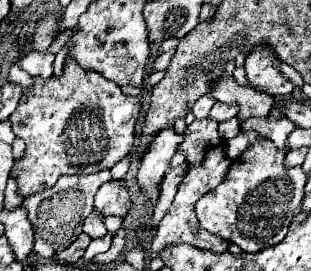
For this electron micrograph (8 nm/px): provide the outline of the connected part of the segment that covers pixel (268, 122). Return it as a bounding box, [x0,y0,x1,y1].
[241,117,295,149]

